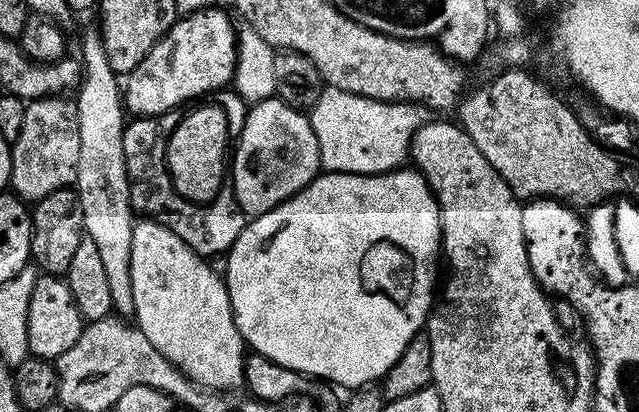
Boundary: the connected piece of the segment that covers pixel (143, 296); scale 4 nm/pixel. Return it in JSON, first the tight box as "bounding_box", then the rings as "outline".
{"bounding_box":[130,218,246,391],"outline":[[[141,218],[132,224],[130,245],[130,283],[134,285],[135,326],[140,332],[186,377],[203,387],[215,387],[217,391],[230,391],[245,386],[244,360],[246,344],[236,324],[230,305],[227,282],[221,272],[205,256],[194,253],[182,237],[156,220]]]}

